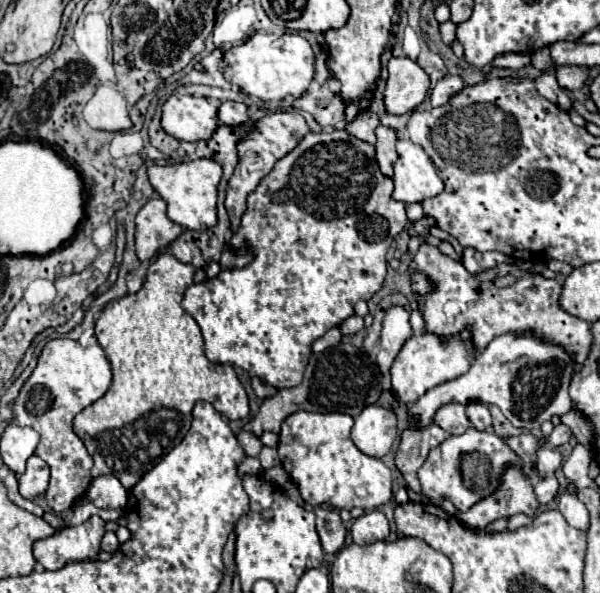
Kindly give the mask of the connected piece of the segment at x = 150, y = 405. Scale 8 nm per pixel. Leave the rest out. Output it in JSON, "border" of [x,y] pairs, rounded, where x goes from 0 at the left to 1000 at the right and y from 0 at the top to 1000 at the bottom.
{"border":[[[265,428],[245,455],[238,486],[228,496],[192,506],[158,546],[158,567],[188,624],[188,648],[172,671],[132,695],[122,712],[125,728],[158,776],[152,793],[155,806],[188,799],[212,826],[218,826],[295,745],[302,745],[302,739],[308,739],[318,718],[318,691],[332,675],[352,678],[382,708],[405,708],[415,702],[412,661],[392,634],[392,624],[345,607],[335,556],[322,533],[302,519],[305,496],[322,479],[322,462],[325,449],[305,445],[285,428]]]}

